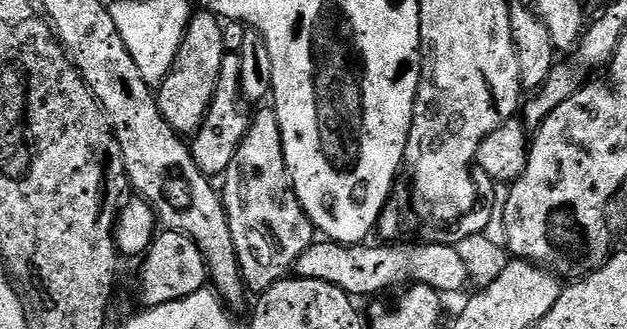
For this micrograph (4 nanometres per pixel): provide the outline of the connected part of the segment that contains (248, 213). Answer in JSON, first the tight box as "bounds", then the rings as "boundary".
{"bounds":[220,106,316,293],"boundary":[[[262,106],[258,113],[250,116],[250,125],[244,134],[244,142],[234,155],[230,169],[224,174],[220,184],[222,205],[226,207],[228,226],[232,230],[232,242],[236,242],[238,265],[247,289],[251,293],[267,292],[273,284],[287,279],[294,271],[294,263],[308,250],[310,244],[315,243],[316,229],[308,214],[300,206],[296,198],[294,183],[284,158],[284,142],[280,134],[280,122],[276,118],[273,107]]]}

